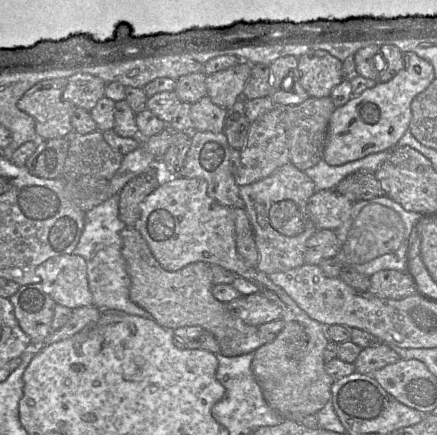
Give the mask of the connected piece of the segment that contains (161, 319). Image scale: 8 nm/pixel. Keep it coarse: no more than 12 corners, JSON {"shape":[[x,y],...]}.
{"shape":[[135,227],[120,237],[130,299],[159,325],[200,326],[219,354],[254,353],[258,327],[213,296],[211,265],[160,266]]}

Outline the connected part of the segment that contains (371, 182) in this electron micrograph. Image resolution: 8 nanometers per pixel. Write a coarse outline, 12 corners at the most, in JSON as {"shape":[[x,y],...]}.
{"shape":[[374,173],[347,175],[334,190],[353,203],[384,195]]}

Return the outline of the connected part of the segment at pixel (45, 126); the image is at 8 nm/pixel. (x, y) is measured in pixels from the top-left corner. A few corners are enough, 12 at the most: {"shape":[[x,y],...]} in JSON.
{"shape":[[67,79],[28,89],[17,107],[33,118],[37,139],[73,134]]}

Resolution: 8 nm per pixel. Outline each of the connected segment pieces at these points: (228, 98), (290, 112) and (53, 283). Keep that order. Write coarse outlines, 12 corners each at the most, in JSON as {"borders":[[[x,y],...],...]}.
{"borders":[[[251,64],[207,76],[207,96],[228,109],[242,99]],[[330,96],[275,105],[290,163],[323,159],[335,106]],[[82,256],[52,257],[36,268],[56,304],[93,306]]]}

